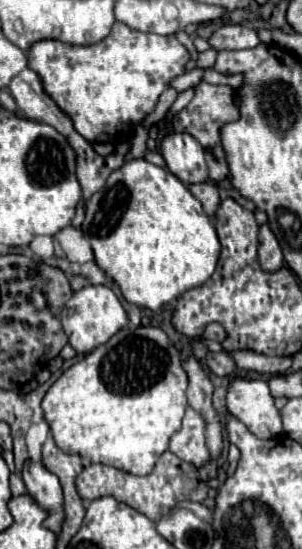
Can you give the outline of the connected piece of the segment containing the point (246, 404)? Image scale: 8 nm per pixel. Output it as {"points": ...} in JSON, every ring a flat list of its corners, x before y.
{"points":[[233,377,227,387,225,403,229,413,245,423,259,439,271,439,283,431,275,399,269,393,267,381,261,377]]}

